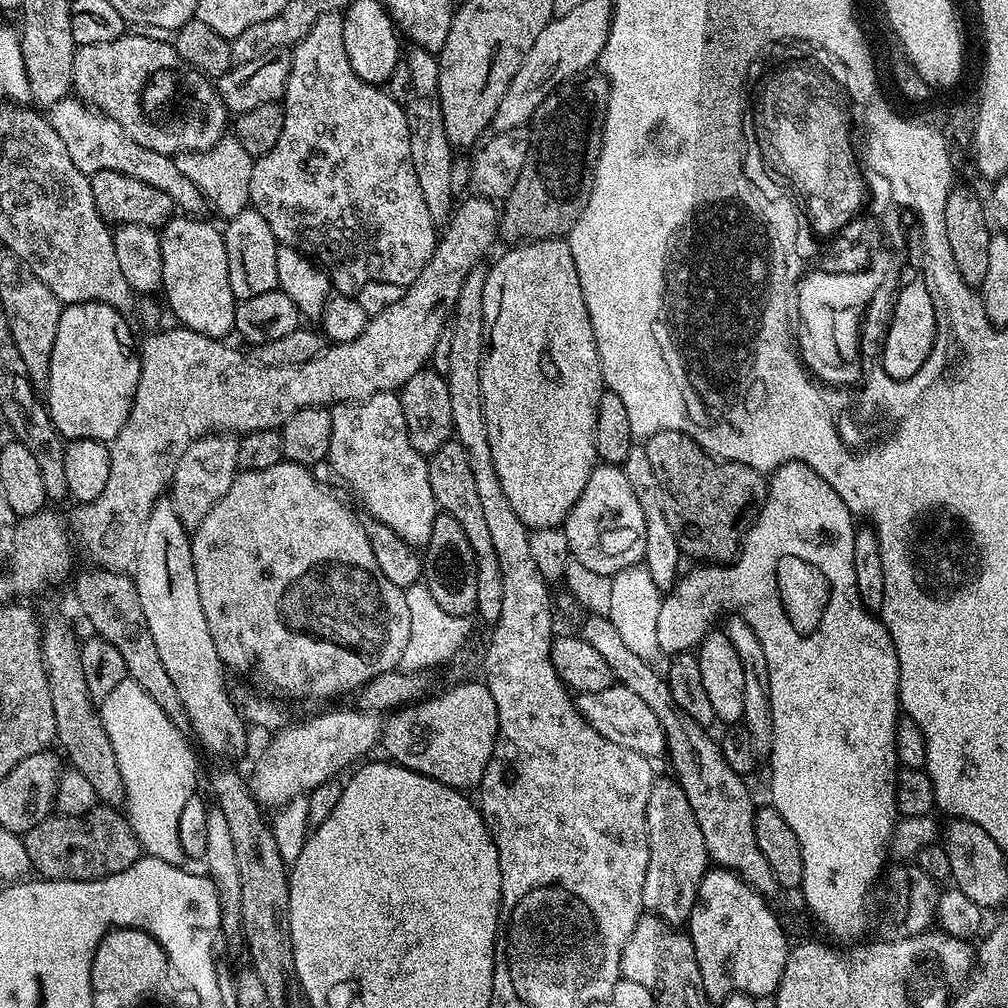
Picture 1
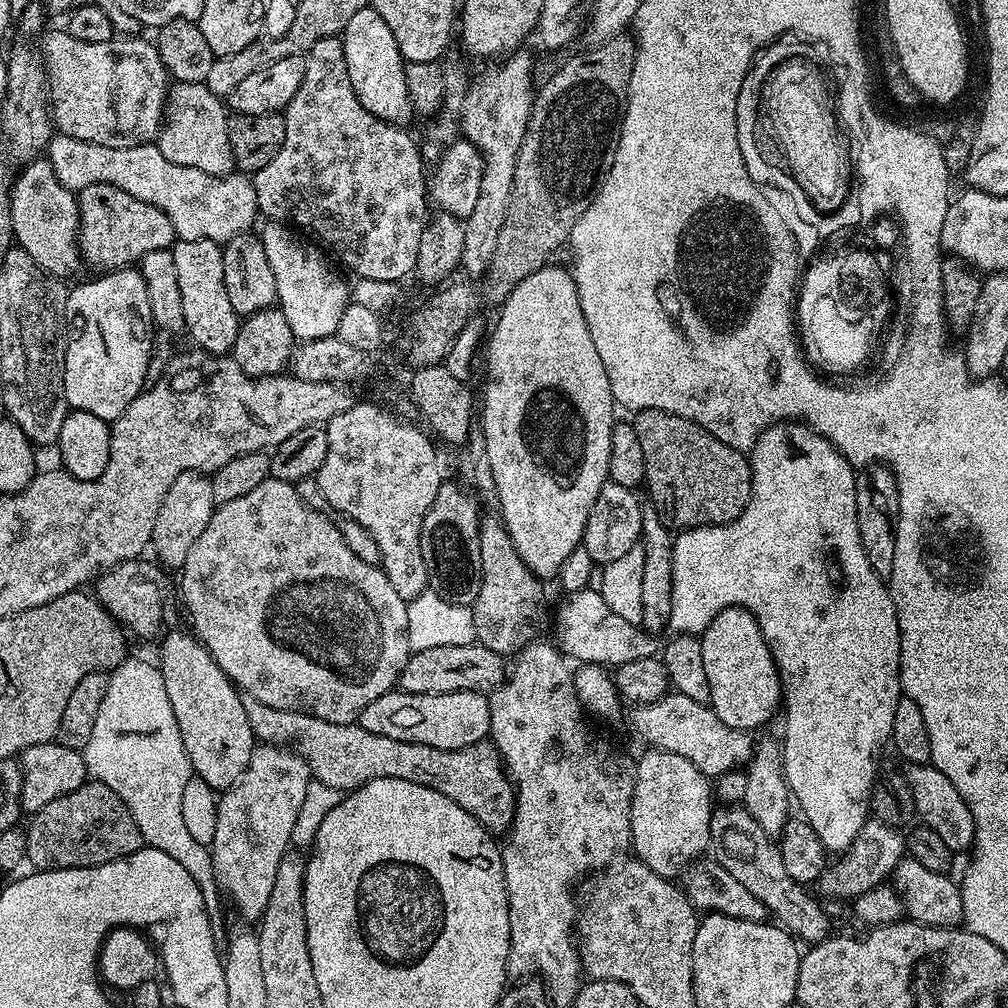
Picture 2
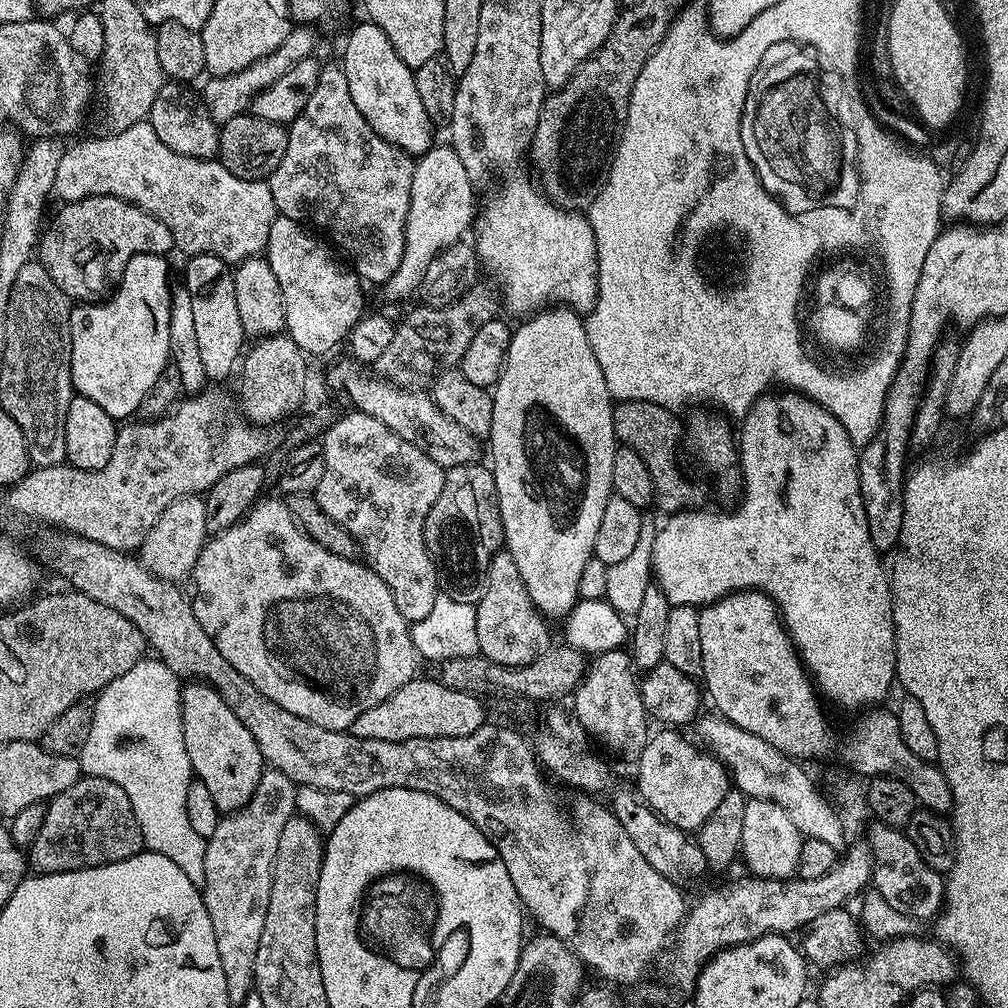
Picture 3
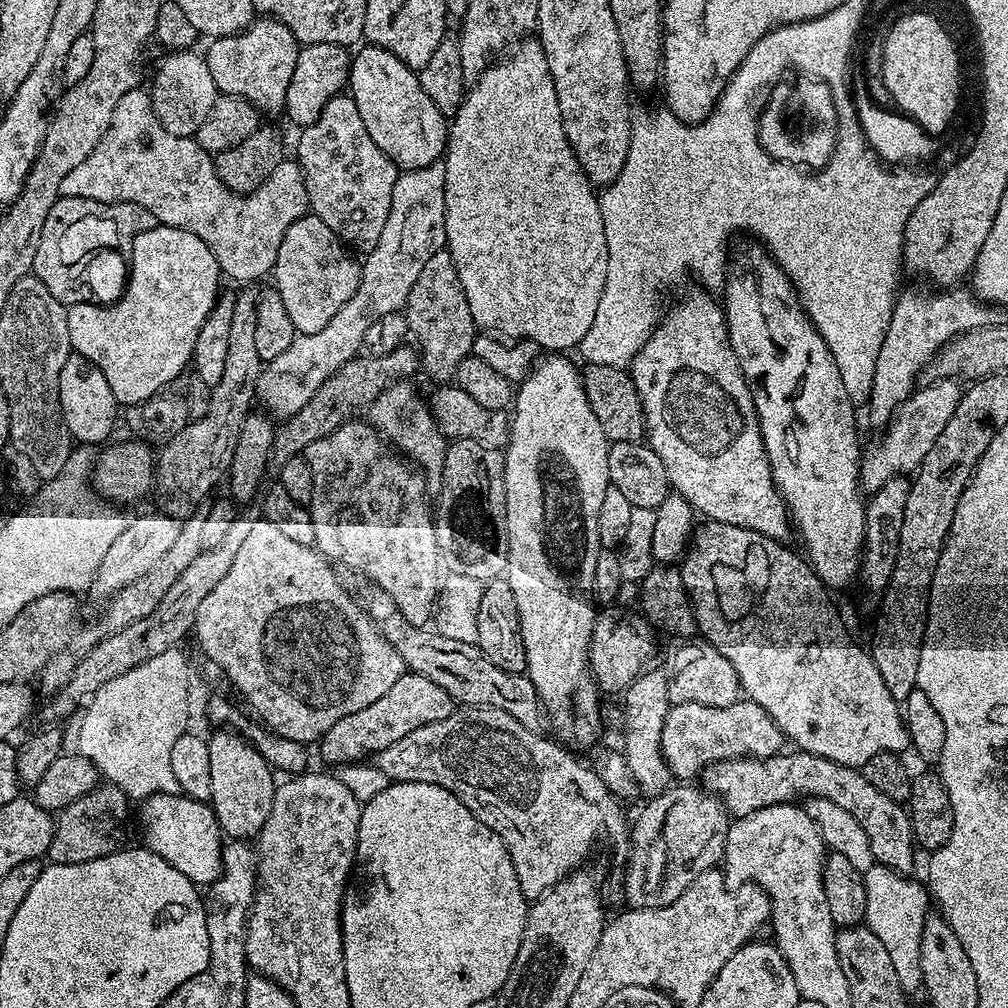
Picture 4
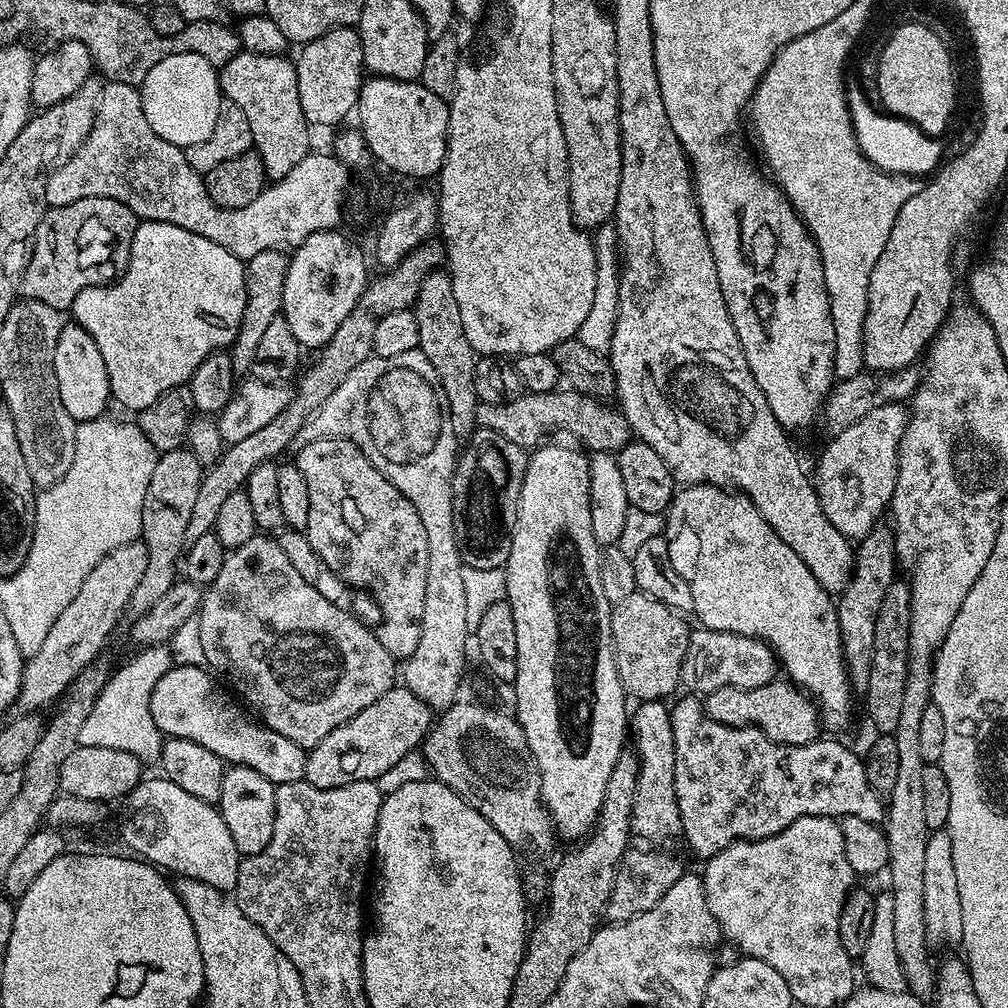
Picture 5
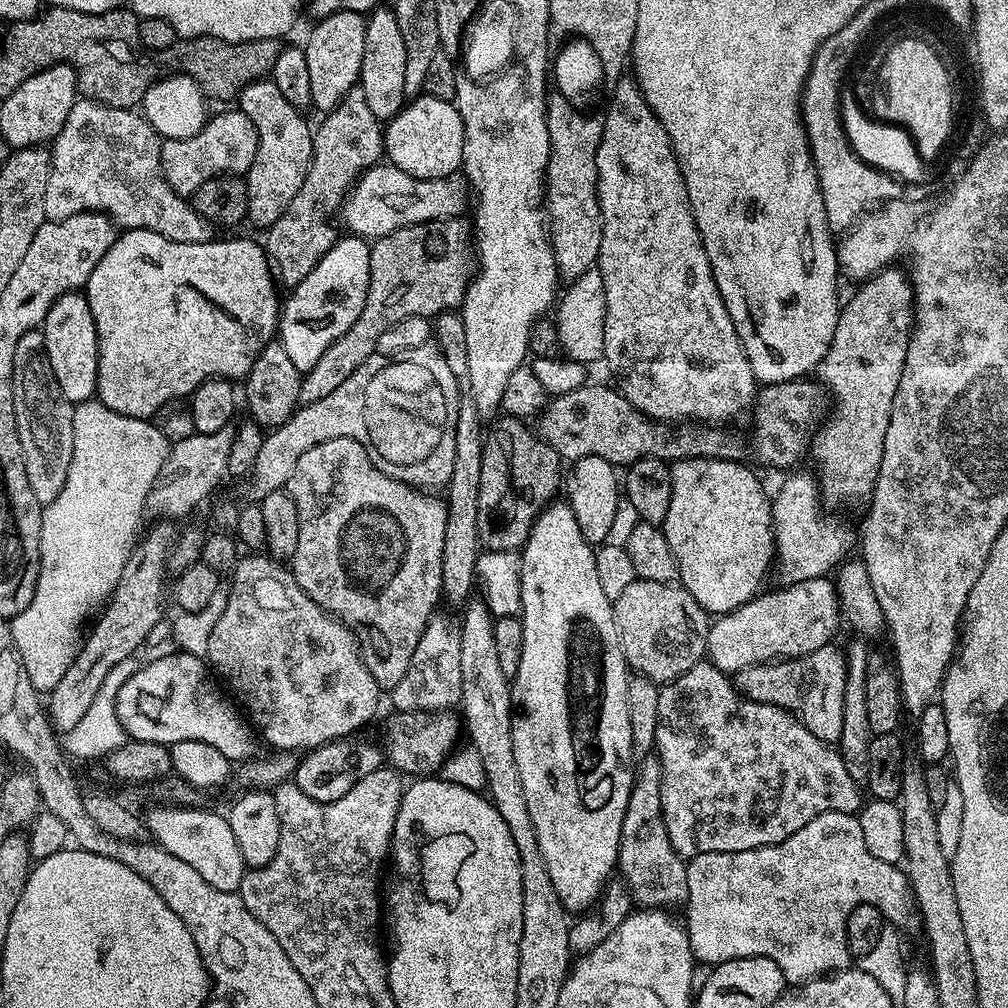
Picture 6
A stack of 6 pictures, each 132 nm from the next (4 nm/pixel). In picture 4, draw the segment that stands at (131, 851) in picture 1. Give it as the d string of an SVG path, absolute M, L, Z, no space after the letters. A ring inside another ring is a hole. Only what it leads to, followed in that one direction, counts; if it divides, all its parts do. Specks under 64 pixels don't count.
M100 784L90 794L76 799L57 817L56 830L48 850L51 863L76 865L119 851L123 845L130 801L116 785Z

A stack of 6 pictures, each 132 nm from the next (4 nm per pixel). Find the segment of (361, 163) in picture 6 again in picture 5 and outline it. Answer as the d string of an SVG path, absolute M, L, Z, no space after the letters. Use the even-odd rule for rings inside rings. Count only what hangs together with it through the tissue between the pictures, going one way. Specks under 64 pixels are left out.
M271 248L264 250L262 254L254 254L254 258L250 258L246 262L244 269L246 310L242 312L242 326L230 346L234 370L238 374L251 373L262 334L270 327L270 322L274 322L274 318L281 315L284 307L284 287L286 286L286 270L289 259L287 251Z

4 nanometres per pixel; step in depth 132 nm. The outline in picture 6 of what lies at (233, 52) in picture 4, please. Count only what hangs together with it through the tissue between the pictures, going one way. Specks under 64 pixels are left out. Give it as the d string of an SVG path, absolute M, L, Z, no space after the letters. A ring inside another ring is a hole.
M261 78L255 80L253 84L247 84L241 88L238 93L239 111L246 114L246 118L250 118L250 122L254 122L254 130L258 130L258 154L254 154L254 162L250 166L250 170L246 173L248 181L248 214L247 219L253 220L260 227L260 230L267 230L274 222L278 222L278 218L282 218L282 214L287 212L290 202L294 202L294 194L298 194L298 190L302 190L302 182L308 173L308 167L312 161L312 138L313 129L308 128L308 120L301 109L292 105L286 94L282 94L282 90L278 90L276 83L270 78Z

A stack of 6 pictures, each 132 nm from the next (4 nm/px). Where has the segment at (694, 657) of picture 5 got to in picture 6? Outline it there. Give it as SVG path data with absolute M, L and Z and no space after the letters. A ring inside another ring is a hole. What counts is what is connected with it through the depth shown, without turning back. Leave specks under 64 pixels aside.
M819 576L779 587L778 590L765 591L756 599L738 606L732 612L717 615L711 621L707 663L723 672L735 674L755 664L771 664L814 654L814 650L822 650L822 646L837 639L835 636L840 624L842 628L842 613L840 595L831 579Z

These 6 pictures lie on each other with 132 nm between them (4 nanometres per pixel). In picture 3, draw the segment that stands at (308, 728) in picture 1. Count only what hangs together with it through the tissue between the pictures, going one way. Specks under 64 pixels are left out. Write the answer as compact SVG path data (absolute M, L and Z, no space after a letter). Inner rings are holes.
M265 770L262 778L258 782L258 790L254 792L252 798L246 807L233 814L225 815L219 822L218 826L214 826L214 834L207 837L208 845L206 846L206 878L202 895L204 905L210 914L210 926L214 926L214 942L218 944L218 958L222 958L222 974L226 978L226 990L228 991L228 1001L233 1006L243 1005L244 999L254 991L254 981L256 979L256 955L258 954L258 942L262 938L262 926L266 926L266 906L270 906L270 886L272 885L272 867L274 866L274 858L278 854L278 838L282 838L282 830L286 826L289 817L294 814L296 808L296 790L297 785L291 776L282 774L275 770Z

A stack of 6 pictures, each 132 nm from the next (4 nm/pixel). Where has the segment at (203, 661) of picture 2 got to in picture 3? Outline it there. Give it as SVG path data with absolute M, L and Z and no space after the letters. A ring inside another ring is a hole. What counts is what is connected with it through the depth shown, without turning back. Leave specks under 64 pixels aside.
M188 682L180 693L182 726L186 738L186 754L192 763L195 779L201 780L214 798L214 806L222 814L233 814L246 807L258 790L258 782L266 770L254 734L238 722L238 717L209 684Z

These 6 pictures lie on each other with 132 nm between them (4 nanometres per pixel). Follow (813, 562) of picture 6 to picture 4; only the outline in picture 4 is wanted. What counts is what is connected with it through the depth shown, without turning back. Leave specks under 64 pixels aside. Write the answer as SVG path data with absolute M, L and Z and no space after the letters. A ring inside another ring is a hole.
M951 379L933 380L923 386L917 387L900 405L894 419L883 429L884 441L877 448L863 449L860 457L860 486L865 493L877 492L893 476L907 477L915 473L926 454L930 454L930 446L938 442L938 434L946 430L946 422L950 422L960 401L961 385L955 379Z

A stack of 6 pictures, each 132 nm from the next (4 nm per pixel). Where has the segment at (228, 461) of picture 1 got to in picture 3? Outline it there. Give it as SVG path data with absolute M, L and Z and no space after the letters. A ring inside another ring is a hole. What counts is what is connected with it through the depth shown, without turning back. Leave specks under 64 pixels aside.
M184 495L166 510L154 522L154 526L144 533L138 545L138 561L147 572L153 572L158 578L180 582L187 577L198 562L198 554L204 549L210 534L206 530L206 506L199 495Z

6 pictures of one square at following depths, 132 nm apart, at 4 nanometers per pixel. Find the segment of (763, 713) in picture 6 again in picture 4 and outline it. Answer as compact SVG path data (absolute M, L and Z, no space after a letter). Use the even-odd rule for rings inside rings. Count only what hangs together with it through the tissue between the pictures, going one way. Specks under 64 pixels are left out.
M792 750L789 756L767 756L765 760L754 756L719 760L704 769L702 779L704 791L719 798L736 818L779 804L800 802L805 798L824 798L835 802L862 822L862 830L866 830L866 838L870 838L877 864L901 874L911 873L911 868L916 864L918 845L916 835L912 833L912 818L907 807L886 798L882 790L870 786L861 769L842 766L838 762L830 762L830 758L818 758L809 752Z

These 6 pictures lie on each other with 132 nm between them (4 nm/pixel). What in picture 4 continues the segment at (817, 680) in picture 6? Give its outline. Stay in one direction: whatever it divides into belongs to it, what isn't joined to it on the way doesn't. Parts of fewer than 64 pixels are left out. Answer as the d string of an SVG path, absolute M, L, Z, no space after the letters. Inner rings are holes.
M741 698L730 706L702 706L700 702L682 702L673 704L666 716L666 726L662 726L662 754L668 763L668 769L673 777L680 782L688 782L692 775L703 773L708 765L719 760L733 760L739 756L754 756L758 760L765 760L767 756L781 755L782 746L786 741L782 730L754 701Z

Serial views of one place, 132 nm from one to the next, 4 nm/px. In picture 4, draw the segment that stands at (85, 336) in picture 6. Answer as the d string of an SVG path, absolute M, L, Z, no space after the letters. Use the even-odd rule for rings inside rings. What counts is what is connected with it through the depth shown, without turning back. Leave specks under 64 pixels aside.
M68 356L58 378L58 394L62 402L62 418L73 441L80 446L103 445L103 440L115 430L116 420L118 424L118 405L114 390L110 390L110 382L106 382L106 374L102 374L102 370L85 356Z

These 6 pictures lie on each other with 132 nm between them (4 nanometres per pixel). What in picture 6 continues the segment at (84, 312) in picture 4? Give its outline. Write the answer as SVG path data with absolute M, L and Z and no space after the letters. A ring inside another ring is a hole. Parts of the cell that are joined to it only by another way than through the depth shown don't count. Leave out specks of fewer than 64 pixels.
M129 228L121 231L110 246L110 250L102 254L102 262L94 266L94 274L90 274L86 285L86 295L90 302L90 314L94 314L96 341L98 342L96 396L110 410L123 416L133 416L142 420L155 417L156 412L164 403L177 398L191 397L192 391L207 380L223 378L233 382L243 381L264 346L273 343L280 327L282 300L281 297L276 297L276 288L278 289L278 284L274 279L274 269L268 259L268 253L257 241L255 244L252 240L214 238L205 244L187 244L186 242L174 242L154 230L145 228Z

